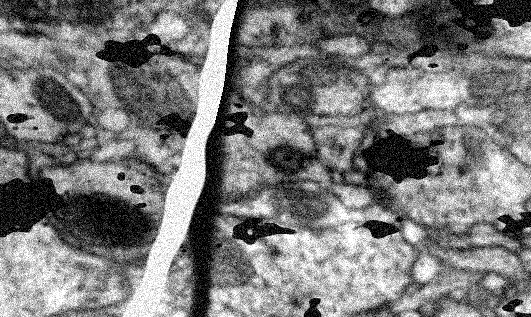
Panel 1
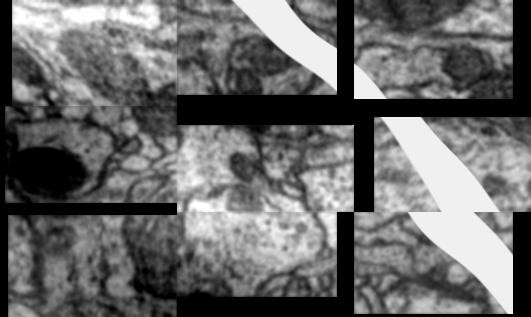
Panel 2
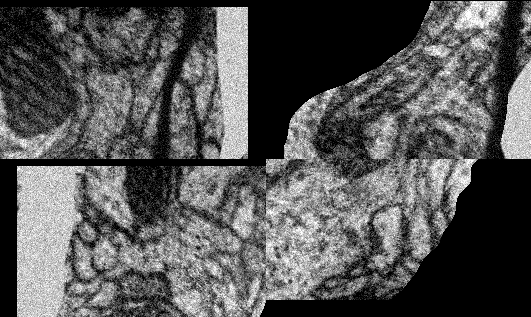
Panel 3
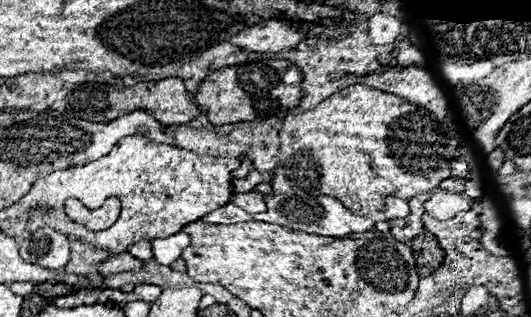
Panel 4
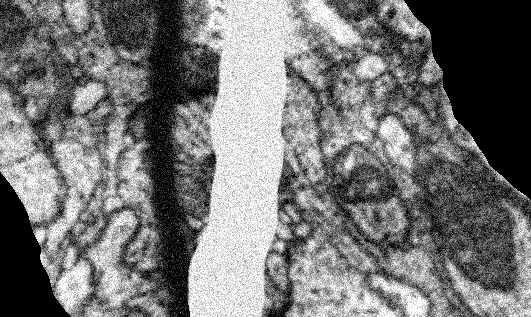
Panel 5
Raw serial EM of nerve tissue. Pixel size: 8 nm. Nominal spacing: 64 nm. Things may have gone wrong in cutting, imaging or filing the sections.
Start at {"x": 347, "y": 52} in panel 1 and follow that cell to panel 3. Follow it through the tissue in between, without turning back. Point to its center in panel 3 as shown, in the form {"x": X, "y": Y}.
{"x": 380, "y": 131}

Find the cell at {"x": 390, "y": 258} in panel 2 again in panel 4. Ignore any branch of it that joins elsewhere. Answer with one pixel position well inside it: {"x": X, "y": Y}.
{"x": 123, "y": 264}

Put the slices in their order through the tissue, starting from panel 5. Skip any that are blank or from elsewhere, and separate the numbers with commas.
5, 4, 3, 2, 1

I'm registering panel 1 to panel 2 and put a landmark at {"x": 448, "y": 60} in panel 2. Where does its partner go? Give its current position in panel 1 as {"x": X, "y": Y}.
{"x": 477, "y": 80}

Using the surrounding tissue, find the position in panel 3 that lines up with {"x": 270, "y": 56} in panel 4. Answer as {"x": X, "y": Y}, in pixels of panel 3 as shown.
{"x": 403, "y": 135}

